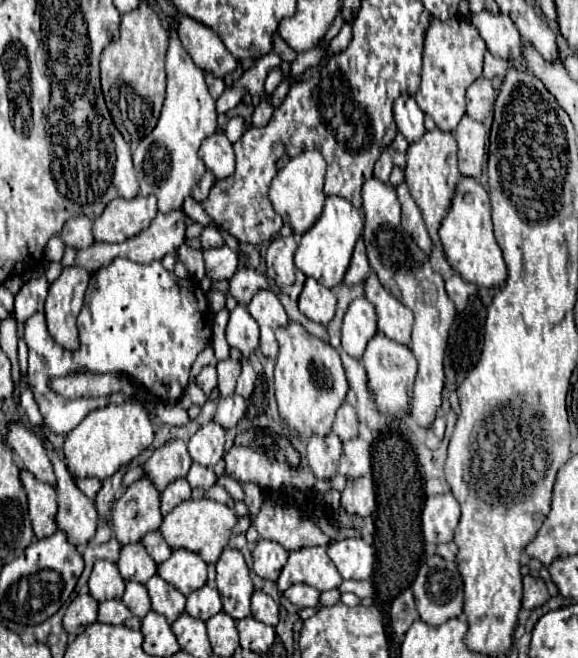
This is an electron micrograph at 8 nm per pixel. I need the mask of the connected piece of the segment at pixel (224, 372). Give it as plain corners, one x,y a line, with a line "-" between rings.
227,359
227,361
221,361
217,363
217,373
219,373
219,393
221,397
229,397
235,393
235,381
237,377
241,375
241,367
243,367
243,361
233,361
233,359

